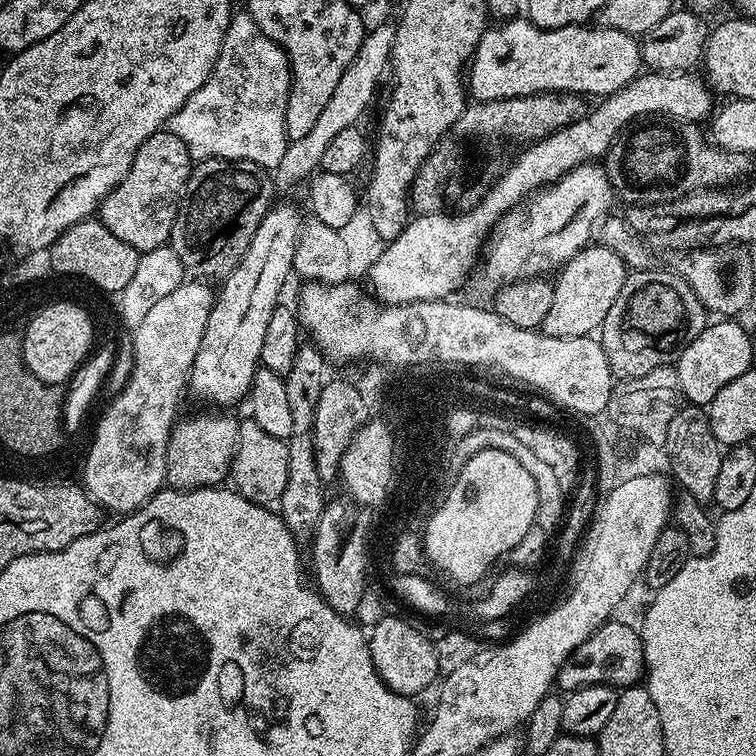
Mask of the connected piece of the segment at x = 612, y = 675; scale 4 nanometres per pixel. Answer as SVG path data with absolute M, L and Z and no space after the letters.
M619 618L607 620L604 625L598 628L590 638L586 638L586 642L582 642L572 651L569 659L564 661L560 668L558 684L564 687L565 693L570 693L575 688L585 688L586 686L594 686L595 684L608 684L611 688L623 690L639 685L645 679L646 669L644 666L644 647L640 641L639 631L635 627L631 628L628 624L623 624Z

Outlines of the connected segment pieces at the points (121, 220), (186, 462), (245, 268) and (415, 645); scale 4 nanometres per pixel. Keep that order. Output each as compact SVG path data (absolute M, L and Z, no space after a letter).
M167 130L155 132L136 151L134 162L122 182L118 182L118 186L101 202L98 219L114 238L122 238L122 242L134 246L141 254L165 247L172 239L180 198L193 167L192 155L186 150L182 138Z
M208 410L189 420L177 419L170 434L166 454L167 487L177 490L215 488L229 479L232 459L238 450L240 420L232 416L219 416L219 411Z
M273 203L269 208L268 213L262 218L262 222L258 226L258 230L254 230L254 238L249 242L246 254L242 254L242 258L236 261L236 266L233 268L230 275L223 277L220 290L215 293L215 300L210 310L208 325L205 327L205 333L202 334L201 346L194 358L193 366L190 371L190 388L193 388L198 395L204 400L209 400L209 405L220 406L216 404L236 404L245 399L248 393L252 390L252 383L256 377L256 370L260 364L260 355L262 354L262 342L266 339L266 330L270 327L270 314L274 314L274 310L281 303L280 295L284 292L284 283L288 280L288 275L293 275L293 262L295 258L295 244L299 236L299 228L301 226L302 214L292 204Z
M386 614L370 629L367 642L374 670L382 678L384 685L397 696L416 698L423 688L437 683L439 668L434 643L431 639L427 640L414 625Z

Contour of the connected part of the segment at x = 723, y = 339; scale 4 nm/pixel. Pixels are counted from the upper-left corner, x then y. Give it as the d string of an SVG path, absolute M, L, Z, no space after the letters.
M720 318L715 321L717 324L709 323L680 351L674 367L678 374L678 386L681 397L692 406L708 406L716 394L726 382L734 382L738 374L748 371L753 367L752 360L752 340L748 337L748 332L742 325L736 324L735 319Z

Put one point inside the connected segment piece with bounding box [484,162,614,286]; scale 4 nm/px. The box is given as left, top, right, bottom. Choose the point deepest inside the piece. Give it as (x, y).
(556, 225)

